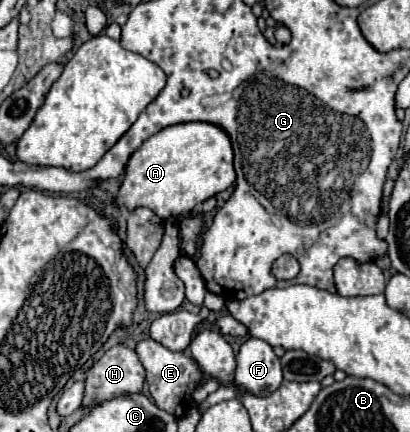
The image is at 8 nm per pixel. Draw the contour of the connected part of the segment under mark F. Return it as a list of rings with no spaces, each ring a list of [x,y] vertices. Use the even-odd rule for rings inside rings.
[[[250,337],[242,343],[236,355],[236,381],[234,387],[220,387],[210,393],[202,403],[196,405],[200,413],[204,413],[210,405],[216,405],[226,399],[236,399],[238,391],[250,391],[254,395],[270,395],[282,385],[282,367],[280,359],[272,351],[272,347],[256,337]]]

